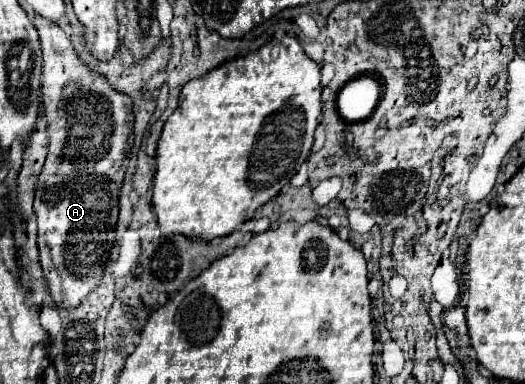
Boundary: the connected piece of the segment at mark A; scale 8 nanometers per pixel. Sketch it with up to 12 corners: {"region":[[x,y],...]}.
{"region":[[61,26],[43,50],[49,158],[37,242],[77,306],[107,266],[127,162],[123,94]]}

